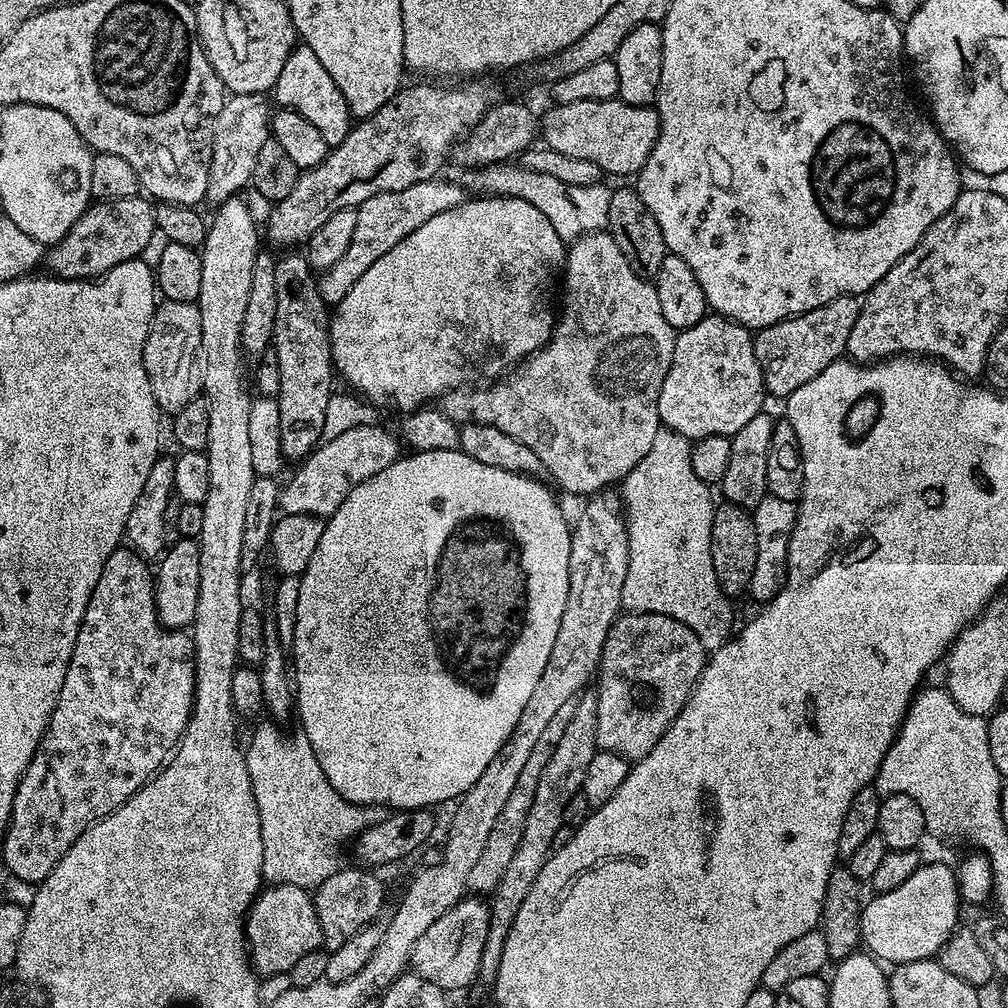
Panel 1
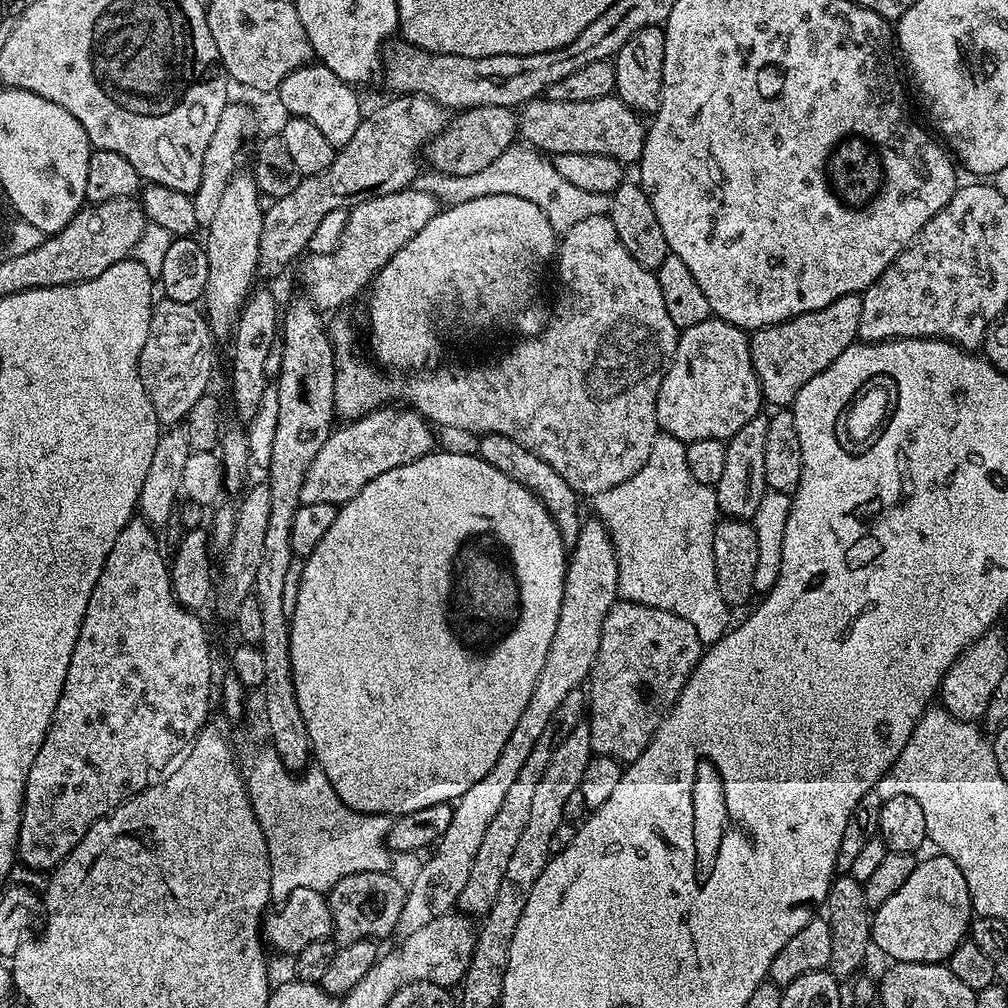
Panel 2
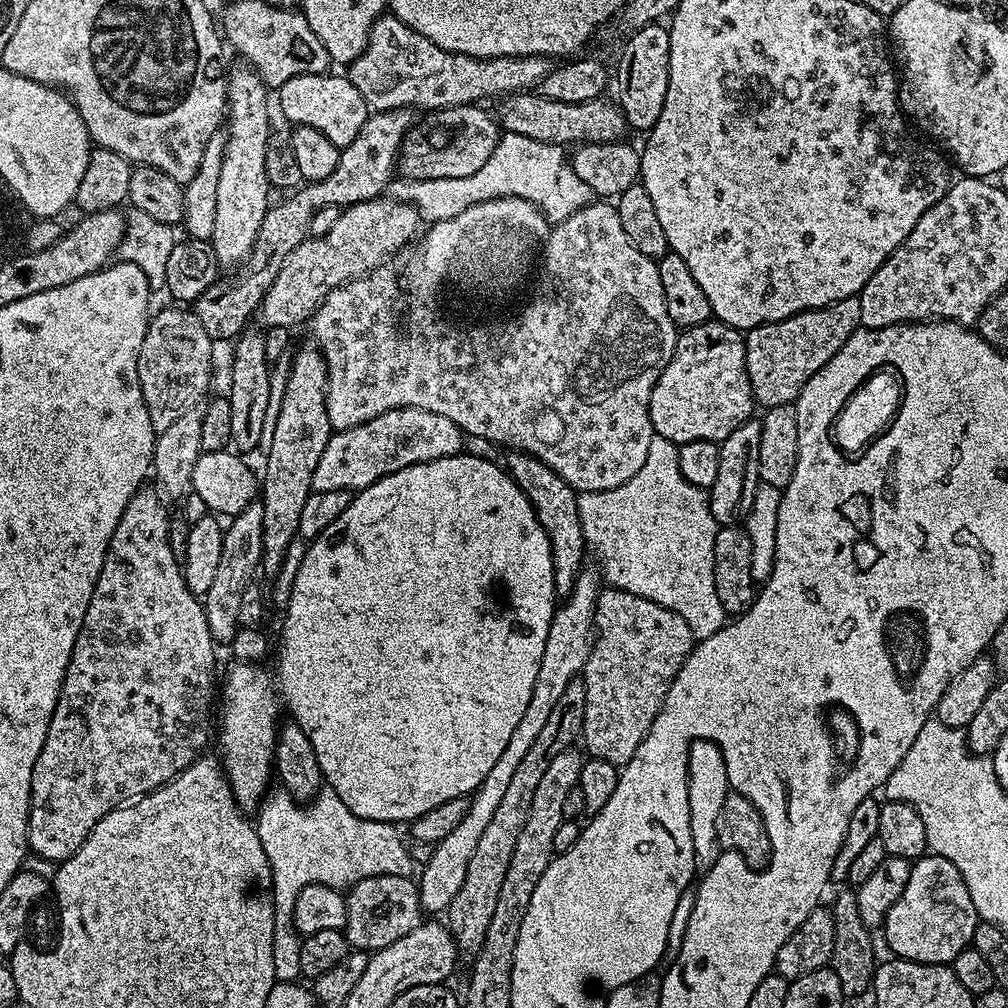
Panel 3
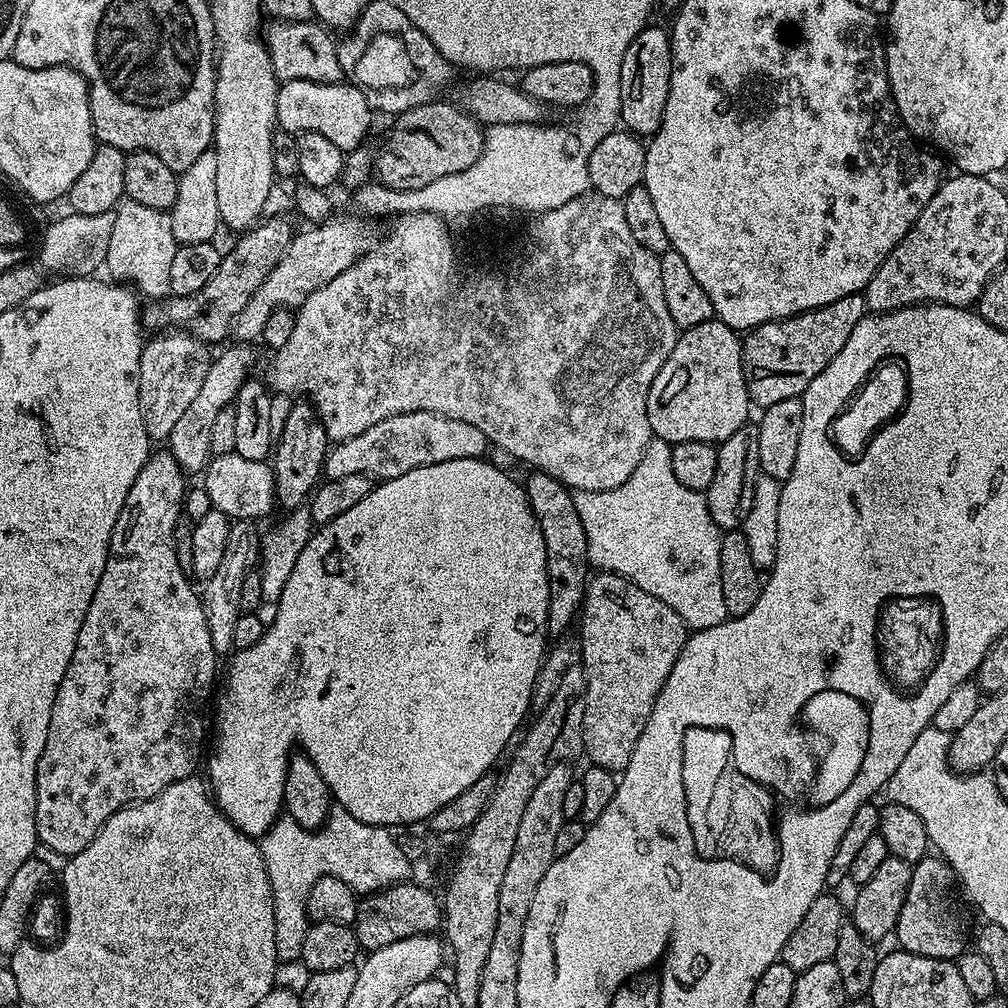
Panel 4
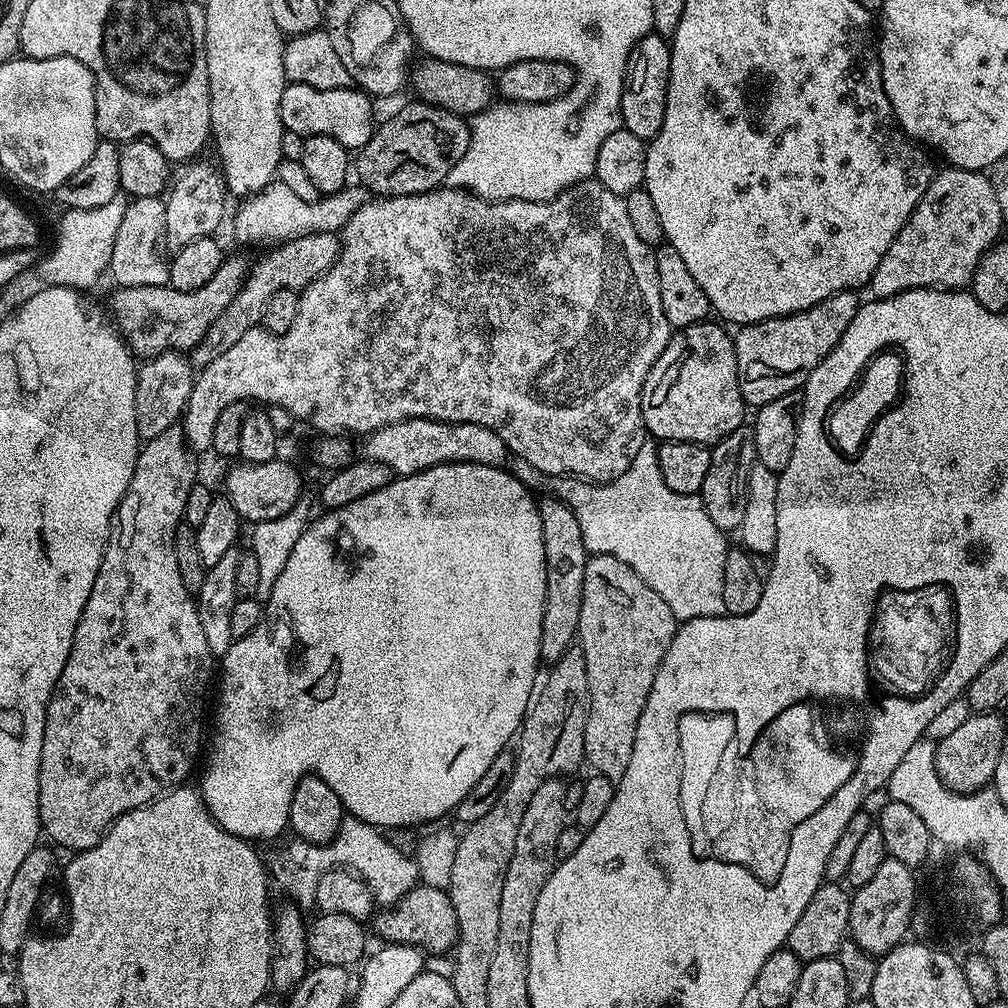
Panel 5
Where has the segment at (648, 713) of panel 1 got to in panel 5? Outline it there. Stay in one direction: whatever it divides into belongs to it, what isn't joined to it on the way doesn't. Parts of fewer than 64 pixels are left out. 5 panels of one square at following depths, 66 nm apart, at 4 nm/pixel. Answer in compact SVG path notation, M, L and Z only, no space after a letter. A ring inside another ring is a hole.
M610 554L589 555L586 574L582 578L582 614L578 618L578 646L586 658L586 682L588 683L588 721L584 731L584 758L589 765L592 763L593 773L610 778L613 782L620 781L622 774L626 774L626 766L630 766L630 754L634 750L636 723L642 714L642 706L646 706L646 698L654 686L654 674L658 674L658 666L662 658L666 658L666 650L674 638L677 627L678 621L670 606L666 606L666 602L662 602L662 598L658 598L658 594L654 594L654 590L650 590L650 586L646 586L646 582L642 582L642 578L638 578L638 574L630 570L630 566L626 566L626 562L618 562L618 558Z

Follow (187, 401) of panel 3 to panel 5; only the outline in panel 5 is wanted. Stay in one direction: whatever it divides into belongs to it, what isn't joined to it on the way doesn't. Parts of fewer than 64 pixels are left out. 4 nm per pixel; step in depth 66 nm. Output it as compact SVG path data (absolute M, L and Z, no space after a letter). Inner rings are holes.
M176 350L145 359L139 365L136 373L136 417L141 441L158 438L158 434L170 430L183 417L193 379L194 368L189 357Z

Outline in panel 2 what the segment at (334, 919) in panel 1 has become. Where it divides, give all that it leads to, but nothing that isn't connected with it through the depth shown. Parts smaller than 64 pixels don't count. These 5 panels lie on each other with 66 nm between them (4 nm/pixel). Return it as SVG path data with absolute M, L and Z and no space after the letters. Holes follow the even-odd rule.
M391 871L350 874L328 889L332 936L337 945L353 944L359 940L381 942L396 932L398 918L402 918L406 884L392 875Z

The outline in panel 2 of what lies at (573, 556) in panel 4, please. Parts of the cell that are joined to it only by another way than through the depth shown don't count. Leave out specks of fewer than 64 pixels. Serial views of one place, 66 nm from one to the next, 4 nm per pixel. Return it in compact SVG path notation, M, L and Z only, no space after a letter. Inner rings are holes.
M485 432L479 439L478 455L480 459L490 466L501 469L503 475L507 476L511 483L526 486L526 490L530 490L534 494L534 498L538 498L538 502L544 504L544 509L548 511L554 526L558 528L561 542L565 546L575 544L582 523L582 515L580 516L582 500L570 486L570 482L566 482L566 478L562 478L562 474L558 474L558 470L554 470L554 466L550 466L550 462L542 462L542 458L538 458L538 454L534 454L534 450L526 450L526 446L514 442L514 438L506 438L506 434Z

